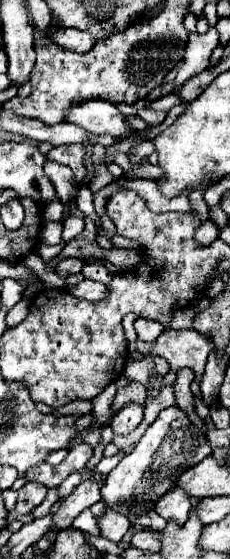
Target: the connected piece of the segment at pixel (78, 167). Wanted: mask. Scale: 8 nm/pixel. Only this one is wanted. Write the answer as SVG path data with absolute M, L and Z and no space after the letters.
M67 144L67 146L55 146L45 156L49 160L55 160L59 164L67 164L75 170L75 182L83 184L85 180L85 166L83 166L83 154L85 148L81 144Z

